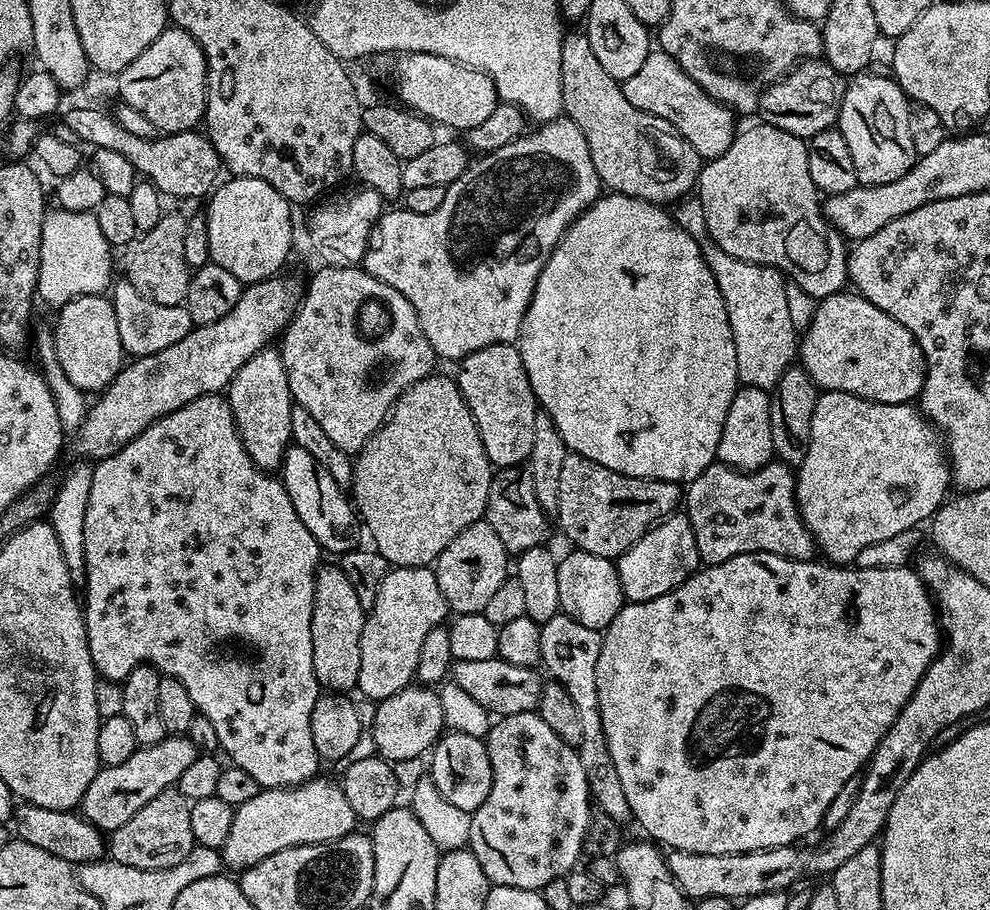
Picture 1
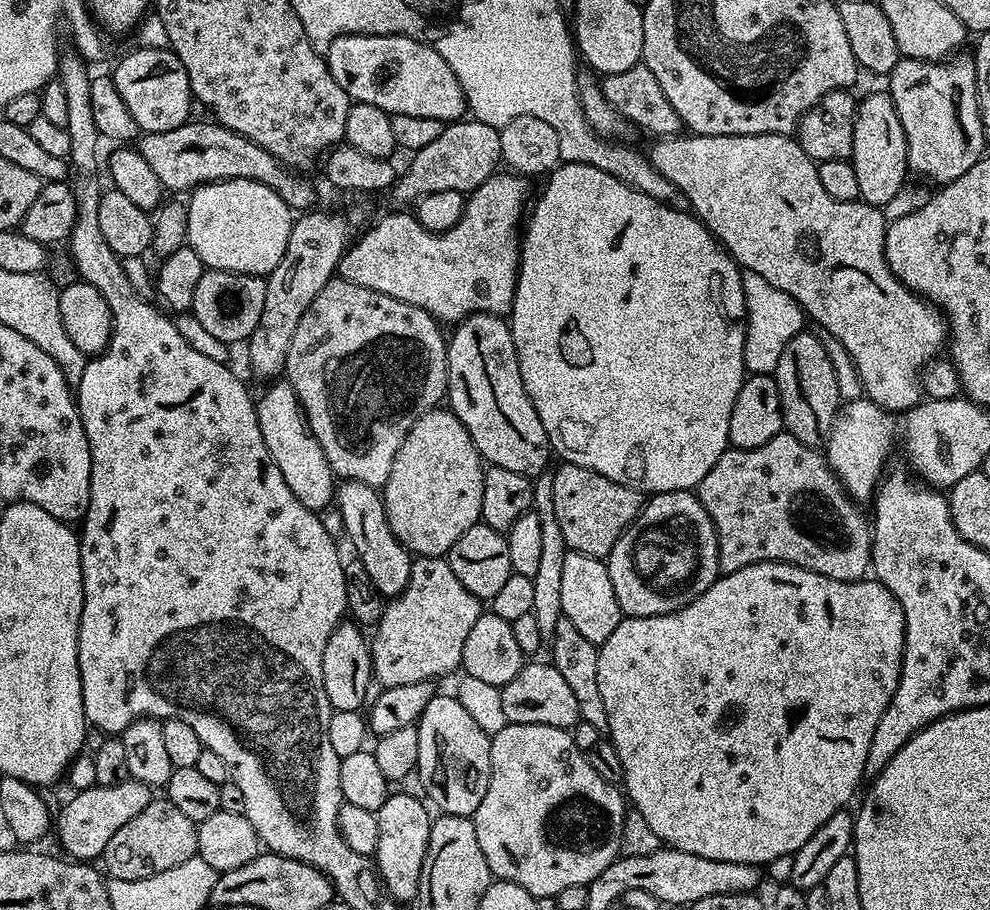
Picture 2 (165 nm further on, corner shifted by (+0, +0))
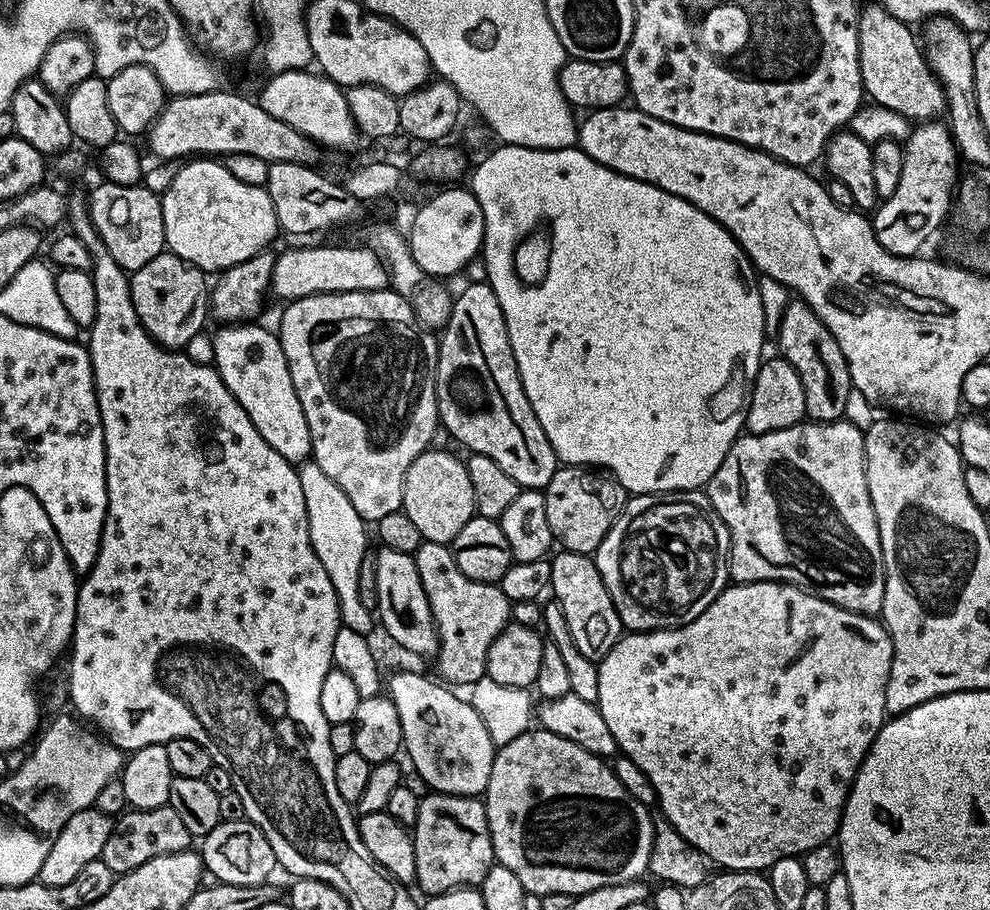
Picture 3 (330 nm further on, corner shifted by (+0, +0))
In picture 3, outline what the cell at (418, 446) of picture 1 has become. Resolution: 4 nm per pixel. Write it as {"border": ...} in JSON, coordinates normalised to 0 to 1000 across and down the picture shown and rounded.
{"border":[[[437,491],[427,497],[418,508],[414,508],[414,516],[410,516],[408,531],[407,563],[422,578],[425,595],[444,596],[456,599],[458,591],[481,566],[479,552],[479,534],[475,530],[472,509],[464,505],[457,497],[447,497]]]}

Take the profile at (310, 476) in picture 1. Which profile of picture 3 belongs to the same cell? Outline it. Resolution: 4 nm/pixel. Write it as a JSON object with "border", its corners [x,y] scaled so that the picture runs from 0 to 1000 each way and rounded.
{"border":[[[263,354],[228,356],[219,359],[214,370],[214,400],[228,420],[228,429],[240,437],[240,446],[253,455],[253,464],[261,468],[261,477],[285,499],[296,512],[302,512],[315,500],[313,468],[309,468],[309,455],[305,455],[305,442],[297,429],[293,415],[293,402],[278,364],[266,360]]]}

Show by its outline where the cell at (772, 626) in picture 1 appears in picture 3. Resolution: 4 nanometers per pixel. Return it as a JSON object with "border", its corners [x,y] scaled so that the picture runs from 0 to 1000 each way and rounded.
{"border":[[[781,637],[754,640],[753,642],[736,641],[727,649],[725,657],[721,657],[721,662],[717,662],[717,666],[713,666],[713,670],[709,670],[709,675],[705,675],[705,679],[701,679],[695,686],[690,686],[687,690],[667,690],[664,695],[634,695],[627,698],[626,704],[618,711],[616,719],[612,719],[604,727],[604,767],[601,775],[605,778],[608,789],[612,789],[612,798],[616,802],[616,807],[620,807],[623,823],[632,833],[636,833],[636,837],[640,837],[640,842],[644,842],[644,846],[648,846],[648,851],[653,851],[653,855],[657,855],[657,864],[661,864],[663,873],[663,884],[665,889],[667,888],[666,896],[675,901],[677,908],[681,908],[681,912],[685,912],[685,916],[689,916],[689,921],[693,921],[693,925],[697,925],[697,930],[705,930],[705,934],[709,934],[709,938],[716,941],[720,951],[737,958],[771,959],[780,954],[782,947],[786,947],[786,943],[811,942],[812,936],[820,936],[823,932],[830,931],[839,919],[841,922],[847,915],[848,900],[853,893],[853,882],[857,876],[857,869],[861,867],[863,855],[867,851],[887,802],[893,797],[895,790],[895,749],[899,745],[900,726],[901,703],[897,699],[897,691],[886,678],[872,677],[863,670],[842,666],[842,662],[834,662],[801,642],[791,642]]]}

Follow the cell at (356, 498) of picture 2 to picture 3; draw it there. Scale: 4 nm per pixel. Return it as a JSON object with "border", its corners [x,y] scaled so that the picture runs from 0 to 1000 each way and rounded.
{"border":[[[385,601],[384,608],[378,611],[380,621],[381,664],[378,673],[382,678],[383,689],[392,693],[392,699],[404,712],[409,712],[416,721],[439,722],[444,714],[444,699],[440,695],[440,685],[434,670],[434,662],[430,648],[426,644],[426,635],[422,631],[420,612],[417,609],[406,609],[393,602]]]}

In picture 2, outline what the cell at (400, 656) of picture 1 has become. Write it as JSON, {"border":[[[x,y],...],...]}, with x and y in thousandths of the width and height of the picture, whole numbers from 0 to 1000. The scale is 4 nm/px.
{"border":[[[443,611],[417,614],[410,648],[387,665],[385,679],[375,696],[377,744],[383,751],[385,747],[388,756],[397,756],[427,747],[440,749],[443,743],[462,737],[467,727],[467,710],[486,671],[486,659],[463,640],[452,614]]]}

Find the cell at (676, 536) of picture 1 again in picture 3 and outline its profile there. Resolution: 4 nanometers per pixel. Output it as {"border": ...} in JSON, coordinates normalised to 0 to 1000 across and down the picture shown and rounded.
{"border":[[[710,540],[669,541],[658,545],[639,544],[620,578],[616,578],[612,591],[602,601],[600,614],[620,662],[620,670],[624,670],[627,687],[634,695],[664,695],[667,690],[687,690],[695,686],[725,657],[737,637],[736,604],[737,587]]]}

